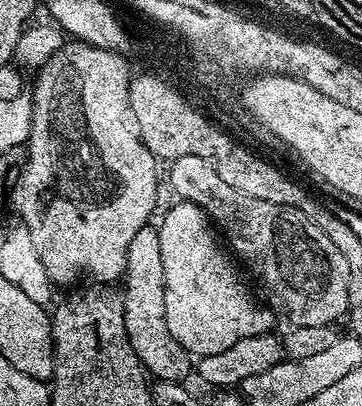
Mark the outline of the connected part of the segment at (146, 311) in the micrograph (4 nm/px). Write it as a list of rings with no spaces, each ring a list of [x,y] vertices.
[[[154,226],[142,227],[137,233],[137,237],[133,237],[133,241],[129,241],[125,272],[126,283],[127,288],[121,291],[123,312],[125,313],[125,333],[129,337],[129,345],[133,345],[133,353],[137,353],[144,372],[152,380],[161,383],[186,384],[187,378],[190,375],[192,378],[193,375],[193,356],[191,352],[183,348],[181,341],[177,341],[177,337],[173,337],[173,333],[169,333],[169,321],[165,321],[165,289],[167,288],[165,285],[165,265],[161,265],[161,241],[158,230]]]

